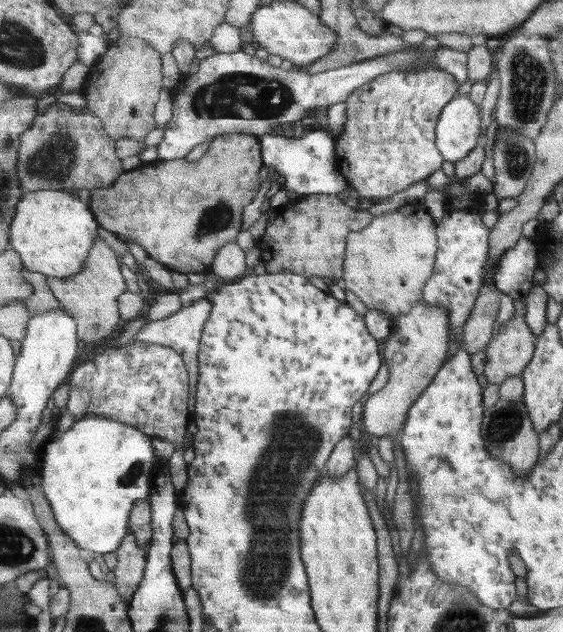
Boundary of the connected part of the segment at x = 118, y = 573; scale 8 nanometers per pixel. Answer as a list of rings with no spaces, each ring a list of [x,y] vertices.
[[[129,532],[129,535],[122,540],[121,547],[115,551],[117,555],[117,564],[114,568],[115,585],[118,588],[122,599],[126,602],[133,600],[134,594],[138,591],[140,582],[144,579],[145,569],[147,566],[147,550],[142,549],[137,542],[137,537],[134,532]]]

